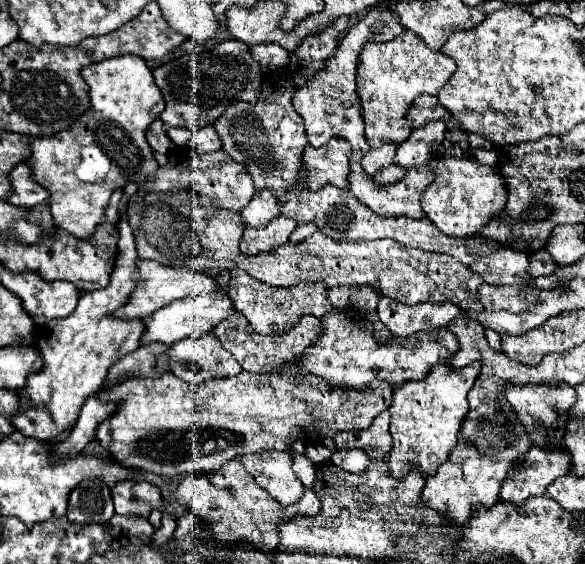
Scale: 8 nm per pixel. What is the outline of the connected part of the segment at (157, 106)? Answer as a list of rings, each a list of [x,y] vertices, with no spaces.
[[[123,54],[117,58],[107,58],[95,64],[89,64],[81,68],[81,78],[89,86],[89,116],[81,116],[79,122],[63,132],[57,132],[55,136],[37,136],[31,140],[31,156],[25,160],[25,164],[31,168],[31,176],[37,184],[41,184],[49,192],[49,208],[51,216],[55,220],[55,226],[67,230],[75,238],[89,240],[95,226],[103,220],[103,212],[109,202],[109,194],[115,188],[125,188],[127,182],[141,184],[147,176],[155,174],[157,162],[153,160],[151,146],[145,140],[145,132],[149,124],[159,118],[159,114],[165,108],[165,102],[161,100],[161,92],[153,80],[151,70],[147,68],[145,60],[133,54]]]

